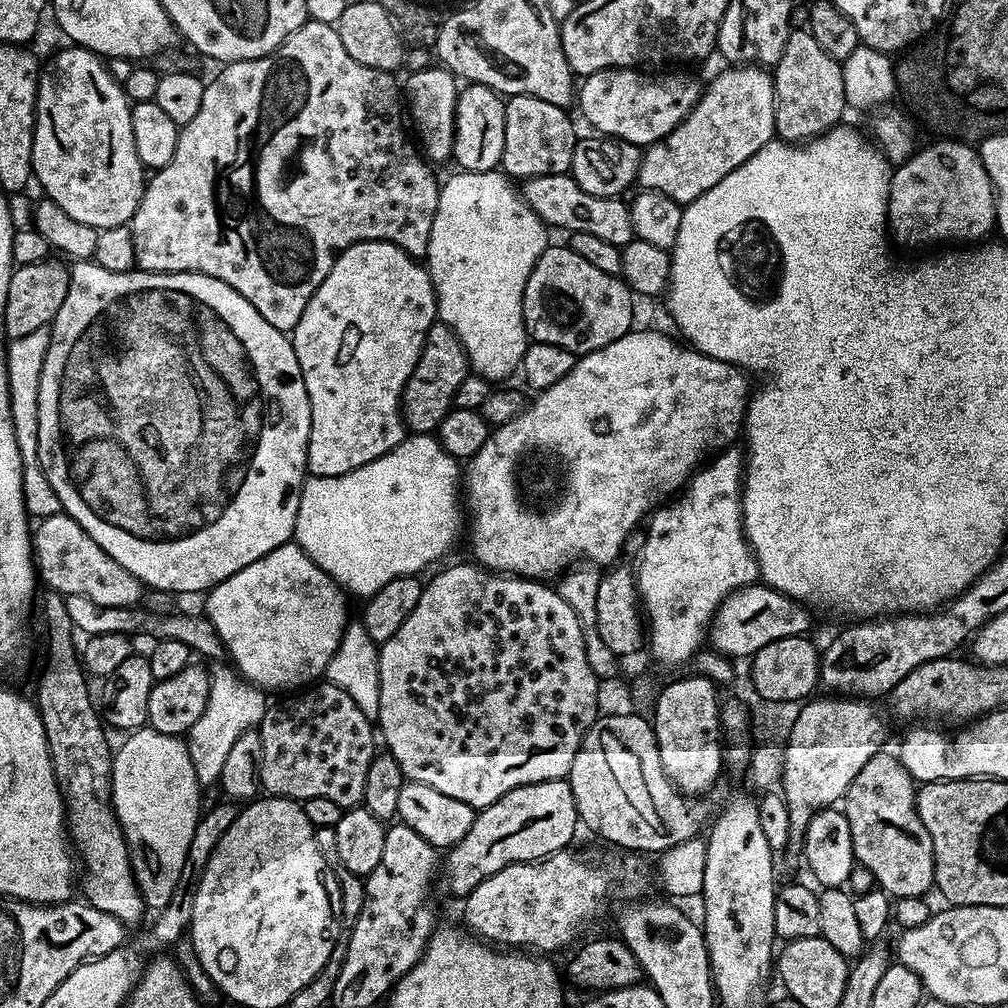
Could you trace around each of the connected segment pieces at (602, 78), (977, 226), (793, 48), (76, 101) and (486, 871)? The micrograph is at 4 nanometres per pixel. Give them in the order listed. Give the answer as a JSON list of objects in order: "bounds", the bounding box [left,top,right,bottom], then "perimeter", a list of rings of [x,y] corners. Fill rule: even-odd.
[{"bounds":[578,68,702,146],"perimeter":[[[607,68],[583,77],[578,84],[578,104],[589,129],[601,136],[612,136],[616,140],[625,140],[631,144],[647,146],[663,141],[670,130],[674,130],[690,114],[690,110],[700,100],[702,84],[692,76],[683,76],[676,70],[673,76],[647,76],[647,71],[636,68]]]},{"bounds":[888,138,996,248],"perimeter":[[[951,138],[937,139],[937,144],[928,144],[917,147],[912,157],[904,160],[901,164],[895,165],[890,186],[888,187],[888,230],[900,244],[905,244],[908,248],[924,248],[927,244],[944,244],[947,240],[976,240],[980,242],[985,239],[988,231],[993,231],[996,223],[996,190],[992,186],[990,174],[986,174],[986,166],[982,162],[979,151],[973,145],[966,144],[962,140],[953,140]]]},{"bounds":[774,30,846,142],"perimeter":[[[807,30],[789,31],[786,50],[774,66],[776,81],[776,109],[774,122],[776,136],[789,142],[807,142],[829,132],[841,123],[840,115],[846,111],[843,94],[841,61],[830,58],[822,46]]]},{"bounds":[32,46,146,228],"perimeter":[[[67,46],[49,64],[43,65],[36,91],[36,125],[34,126],[34,150],[32,151],[32,175],[35,183],[44,187],[43,195],[51,200],[55,207],[62,209],[70,218],[78,222],[86,222],[86,226],[109,228],[128,224],[132,215],[138,210],[138,202],[142,202],[142,194],[146,183],[146,169],[138,158],[138,150],[134,150],[134,130],[132,129],[132,110],[128,95],[125,94],[121,81],[115,80],[108,73],[107,63],[94,52],[79,46]]]},{"bounds":[447,779,580,898],"perimeter":[[[567,779],[527,784],[507,792],[498,802],[479,809],[466,838],[447,849],[448,888],[457,898],[474,890],[490,874],[511,864],[530,864],[563,852],[580,824],[574,790]]]}]

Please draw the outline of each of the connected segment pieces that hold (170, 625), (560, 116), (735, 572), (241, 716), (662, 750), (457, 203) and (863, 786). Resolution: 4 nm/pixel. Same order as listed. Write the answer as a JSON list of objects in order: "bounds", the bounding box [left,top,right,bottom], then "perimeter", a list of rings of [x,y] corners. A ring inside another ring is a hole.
[{"bounds":[64,594,225,658],"perimeter":[[[70,594],[64,597],[66,614],[70,614],[70,622],[77,633],[84,632],[85,637],[97,636],[98,634],[133,634],[132,632],[145,632],[156,640],[173,640],[182,642],[197,657],[210,656],[220,658],[225,655],[224,643],[220,641],[220,635],[214,630],[214,626],[208,621],[207,616],[197,614],[191,616],[188,612],[172,612],[169,616],[143,616],[131,608],[103,608],[98,602],[90,602],[82,594]]]},{"bounds":[500,96,578,181],"perimeter":[[[510,96],[507,97],[504,106],[504,117],[506,118],[506,142],[504,153],[500,159],[503,171],[509,177],[520,176],[521,181],[529,180],[535,176],[546,174],[565,174],[571,169],[574,158],[574,146],[578,139],[578,133],[572,129],[572,120],[569,113],[563,108],[554,106],[550,102],[542,102],[542,98],[533,96]]]},{"bounds":[634,446,760,666],"perimeter":[[[729,446],[713,455],[703,467],[692,473],[679,495],[657,507],[647,521],[648,537],[640,548],[640,565],[635,565],[634,575],[638,600],[646,617],[646,644],[649,649],[652,647],[652,656],[660,664],[680,666],[701,651],[718,606],[730,593],[757,583],[760,575],[756,556],[744,536],[740,493],[746,456],[738,449]]]},{"bounds":[186,660,268,786],"perimeter":[[[216,660],[209,665],[210,694],[207,695],[206,707],[186,734],[196,780],[204,786],[215,785],[219,781],[228,751],[242,734],[259,727],[268,705],[263,689],[249,683],[234,668],[220,663]]]},{"bounds":[650,675,726,798],"perimeter":[[[681,675],[681,680],[672,680],[664,689],[654,696],[654,707],[650,723],[656,741],[658,754],[662,758],[664,772],[672,780],[672,785],[689,798],[700,798],[703,792],[708,792],[716,784],[720,776],[720,767],[726,764],[726,752],[722,747],[722,725],[720,722],[721,697],[716,697],[718,685],[708,676]]]},{"bounds":[424,170,549,382],"perimeter":[[[458,170],[448,180],[441,183],[438,200],[438,210],[435,212],[434,223],[431,226],[430,242],[427,243],[427,254],[424,257],[428,273],[431,275],[432,285],[436,294],[436,310],[439,323],[450,326],[454,334],[462,342],[468,355],[469,369],[477,376],[483,376],[489,382],[504,382],[507,376],[517,375],[520,359],[526,354],[530,343],[528,331],[524,328],[524,315],[522,314],[522,298],[525,296],[526,282],[529,281],[530,272],[536,265],[537,259],[549,247],[549,227],[538,218],[536,211],[526,203],[521,193],[508,184],[509,177],[498,170],[466,172]]]},{"bounds":[842,750,936,898],"perimeter":[[[881,750],[858,770],[854,782],[846,790],[842,801],[842,811],[846,822],[850,826],[850,840],[853,843],[855,863],[865,868],[873,875],[875,883],[883,888],[892,898],[914,898],[915,896],[927,897],[928,891],[933,891],[936,879],[936,863],[932,853],[930,834],[926,826],[922,826],[922,818],[916,813],[917,781],[902,766],[899,755]]]}]

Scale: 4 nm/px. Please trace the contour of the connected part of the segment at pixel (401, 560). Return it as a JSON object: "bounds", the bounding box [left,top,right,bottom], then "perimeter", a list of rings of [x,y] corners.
{"bounds":[294,434,466,598],"perimeter":[[[412,434],[405,435],[404,441],[394,450],[374,458],[374,462],[366,462],[366,466],[358,466],[358,470],[350,470],[346,474],[337,476],[313,476],[309,475],[300,488],[300,505],[298,506],[298,518],[296,519],[296,530],[294,533],[295,543],[300,545],[309,558],[316,563],[331,580],[340,585],[345,593],[361,598],[367,598],[378,594],[382,586],[399,578],[399,576],[416,576],[423,568],[431,566],[435,560],[440,560],[456,544],[456,539],[461,539],[462,529],[466,524],[466,516],[462,511],[462,468],[456,457],[450,455],[439,442],[432,444],[416,444],[417,437]]]}

